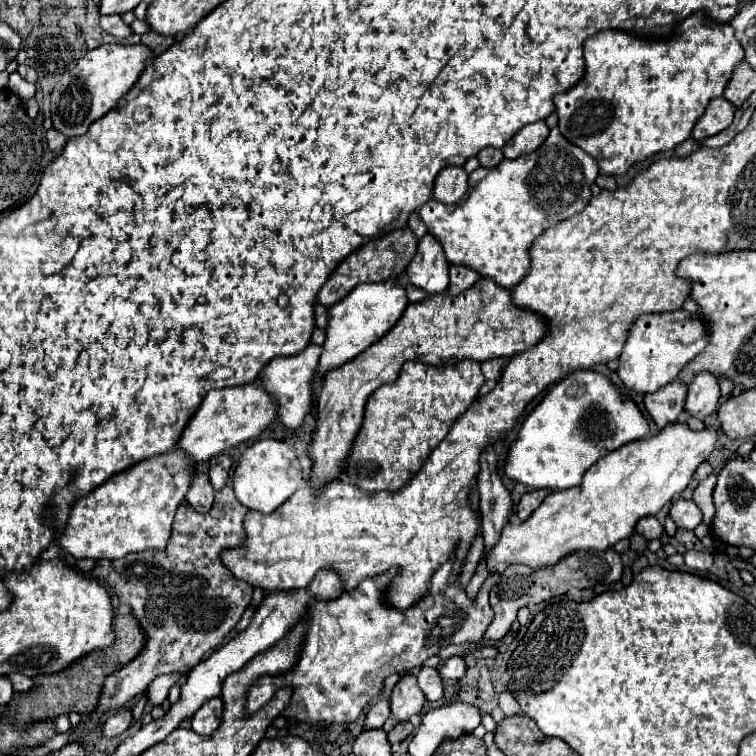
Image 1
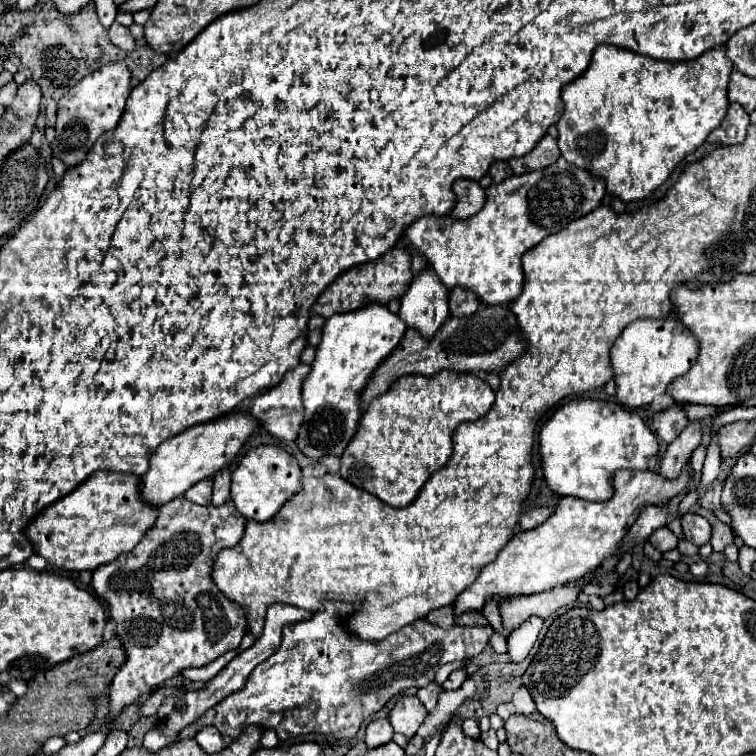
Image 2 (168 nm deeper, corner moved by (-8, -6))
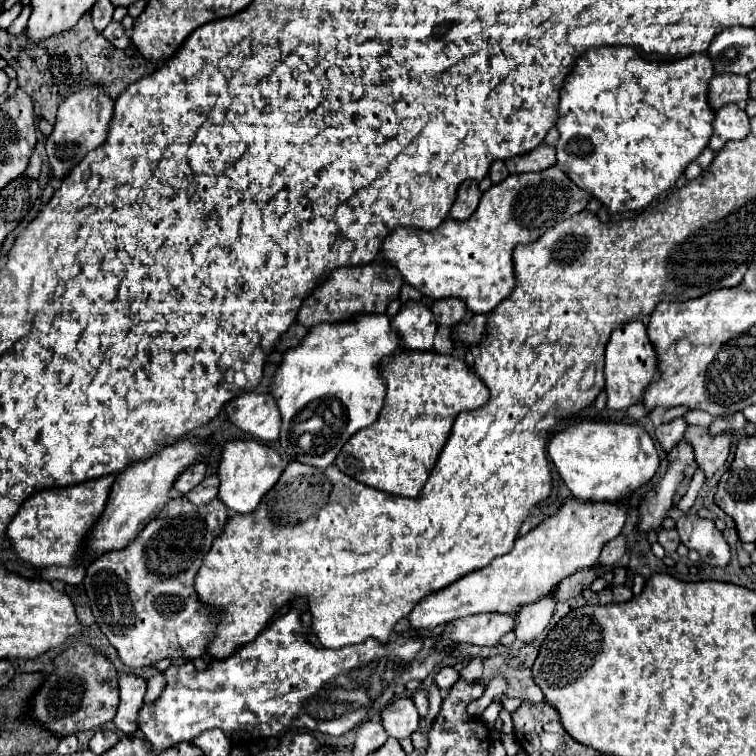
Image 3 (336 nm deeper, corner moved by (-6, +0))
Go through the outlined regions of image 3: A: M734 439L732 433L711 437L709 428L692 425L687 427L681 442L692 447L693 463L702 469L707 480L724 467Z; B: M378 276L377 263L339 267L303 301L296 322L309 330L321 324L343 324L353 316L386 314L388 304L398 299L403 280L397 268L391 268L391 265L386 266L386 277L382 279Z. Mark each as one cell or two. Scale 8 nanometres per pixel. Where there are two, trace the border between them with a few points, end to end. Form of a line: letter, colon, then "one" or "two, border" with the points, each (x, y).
A: one
B: one

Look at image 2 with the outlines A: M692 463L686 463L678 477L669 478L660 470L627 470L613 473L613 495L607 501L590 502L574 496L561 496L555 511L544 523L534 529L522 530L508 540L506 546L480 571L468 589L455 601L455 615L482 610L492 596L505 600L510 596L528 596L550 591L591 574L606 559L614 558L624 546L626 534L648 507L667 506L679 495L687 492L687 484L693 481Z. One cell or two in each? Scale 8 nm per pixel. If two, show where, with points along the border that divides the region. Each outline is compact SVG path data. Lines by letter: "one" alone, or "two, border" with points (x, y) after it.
A: one

